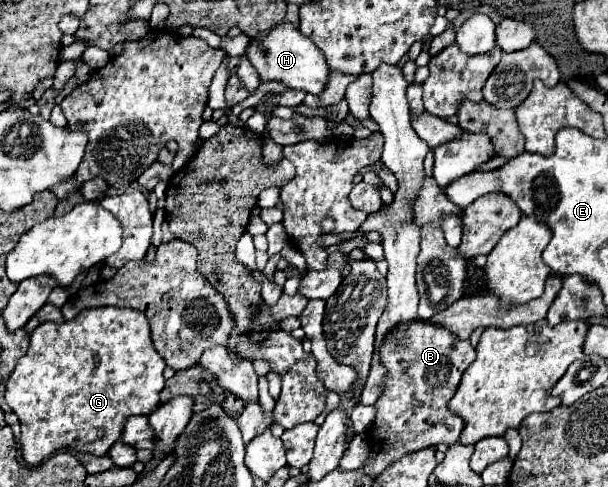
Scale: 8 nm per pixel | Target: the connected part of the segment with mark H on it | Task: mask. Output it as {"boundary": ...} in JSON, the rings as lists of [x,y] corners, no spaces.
{"boundary":[[[279,23],[277,27],[273,27],[265,35],[263,43],[253,43],[247,49],[247,57],[251,65],[257,69],[257,73],[261,75],[261,81],[273,81],[273,79],[283,81],[287,87],[301,89],[311,95],[323,93],[331,73],[321,49],[317,49],[315,43],[309,37],[301,35],[301,31],[291,23]]]}

